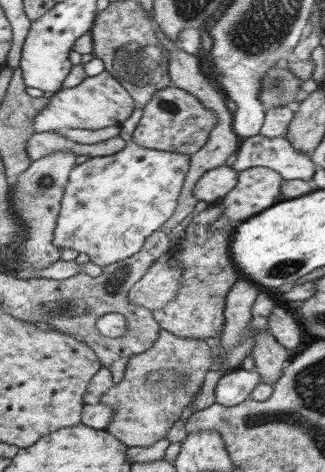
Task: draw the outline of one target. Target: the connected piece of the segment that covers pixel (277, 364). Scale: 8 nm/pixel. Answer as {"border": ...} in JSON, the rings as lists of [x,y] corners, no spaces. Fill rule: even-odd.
{"border":[[[259,331],[253,338],[253,345],[249,349],[254,361],[256,371],[261,377],[261,382],[274,384],[283,371],[283,367],[292,355],[275,341],[268,331]]]}

